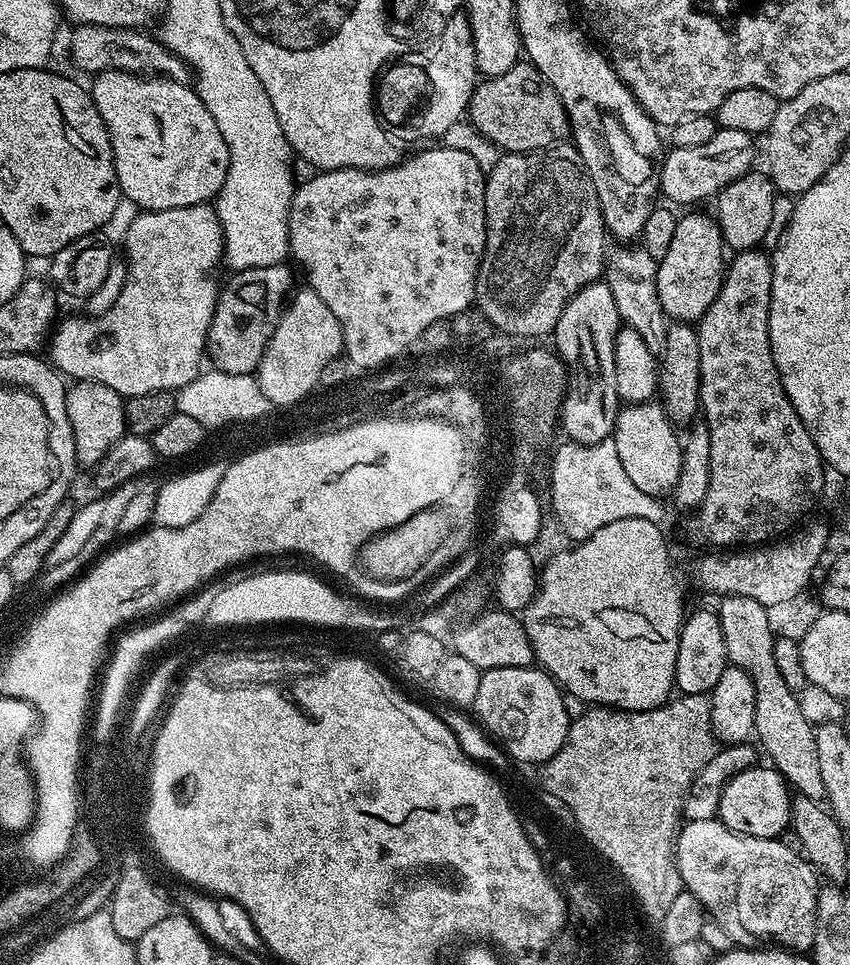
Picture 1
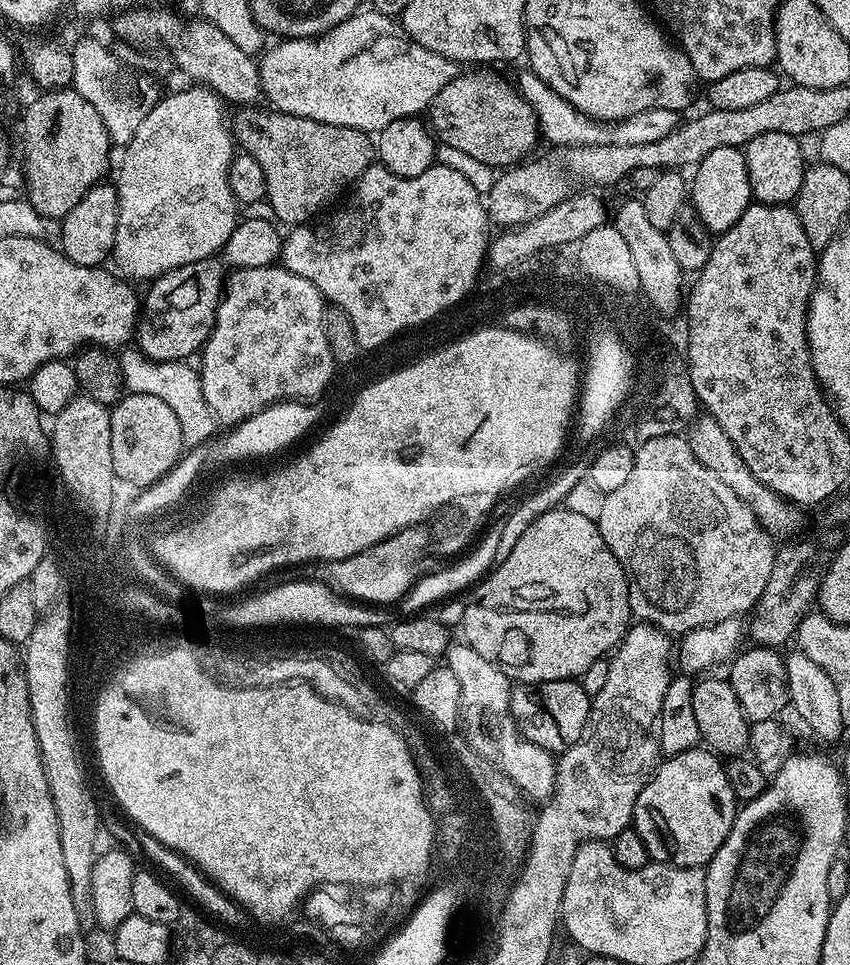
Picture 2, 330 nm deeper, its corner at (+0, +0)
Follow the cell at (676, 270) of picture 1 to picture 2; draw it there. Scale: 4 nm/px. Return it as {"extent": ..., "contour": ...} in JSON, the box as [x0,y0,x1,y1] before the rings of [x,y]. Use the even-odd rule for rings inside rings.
{"extent":[690,146,753,234],"contour":[[[718,146],[718,150],[710,150],[710,154],[706,154],[706,158],[695,165],[692,174],[690,208],[710,233],[719,234],[730,230],[730,226],[734,226],[734,222],[738,222],[749,204],[753,203],[750,174],[746,170],[743,151],[730,146]]]}

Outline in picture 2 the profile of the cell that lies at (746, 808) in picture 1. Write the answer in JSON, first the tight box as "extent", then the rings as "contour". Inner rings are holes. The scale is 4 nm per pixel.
{"extent":[631,746,738,868],"contour":[[[697,746],[661,763],[642,794],[638,794],[631,827],[636,829],[650,854],[656,852],[657,832],[668,855],[667,863],[677,868],[704,868],[718,854],[718,846],[726,842],[737,811],[738,801],[721,757]]]}

